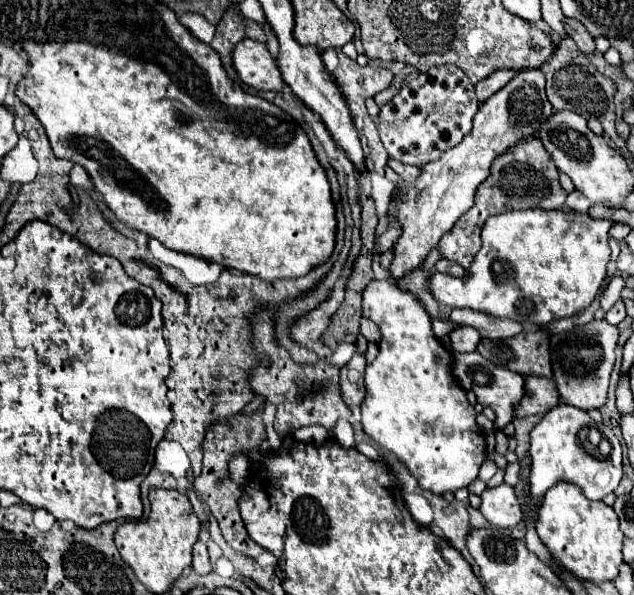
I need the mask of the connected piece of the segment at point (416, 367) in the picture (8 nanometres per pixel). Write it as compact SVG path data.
M372 280L362 294L362 316L378 324L382 334L382 340L378 344L380 352L376 360L366 366L364 376L366 398L360 408L362 428L366 436L380 448L392 452L400 462L404 462L422 490L444 494L466 488L478 476L478 470L486 458L486 440L476 424L474 406L466 400L464 388L452 374L454 358L434 336L428 312L412 294L398 290L388 280Z

